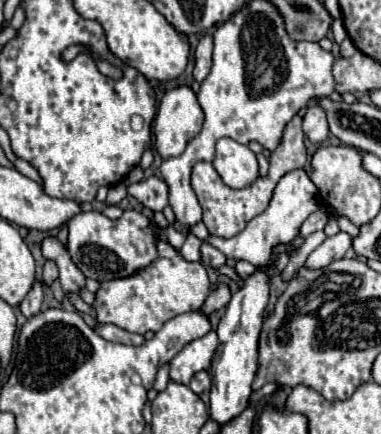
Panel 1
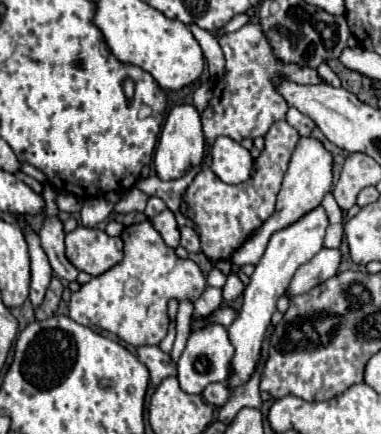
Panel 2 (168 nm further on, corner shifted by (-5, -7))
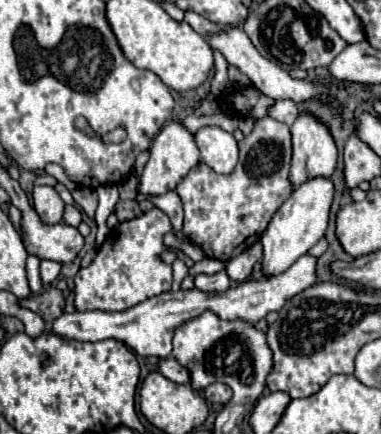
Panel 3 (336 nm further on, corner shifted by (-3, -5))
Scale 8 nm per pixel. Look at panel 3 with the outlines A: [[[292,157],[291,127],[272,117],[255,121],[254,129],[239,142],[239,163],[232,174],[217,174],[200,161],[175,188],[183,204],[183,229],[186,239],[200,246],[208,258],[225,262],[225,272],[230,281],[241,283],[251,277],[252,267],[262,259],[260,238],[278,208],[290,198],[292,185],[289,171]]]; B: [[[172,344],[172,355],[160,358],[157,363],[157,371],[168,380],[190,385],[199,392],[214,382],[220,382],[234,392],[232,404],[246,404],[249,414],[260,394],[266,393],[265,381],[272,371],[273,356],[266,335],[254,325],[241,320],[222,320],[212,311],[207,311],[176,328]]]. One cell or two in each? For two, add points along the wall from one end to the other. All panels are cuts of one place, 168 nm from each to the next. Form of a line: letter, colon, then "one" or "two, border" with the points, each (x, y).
A: two, border (259, 241), (255, 241), (241, 253), (230, 257), (225, 262)
B: two, border (172, 355), (187, 371), (190, 384)

